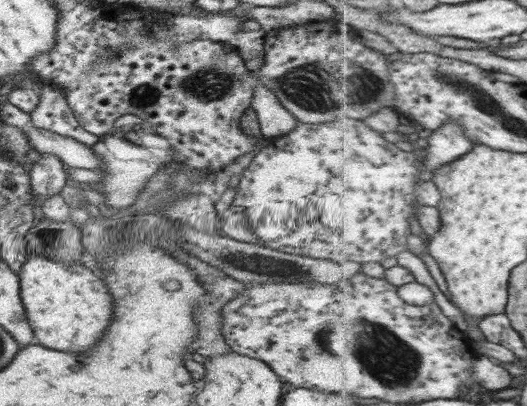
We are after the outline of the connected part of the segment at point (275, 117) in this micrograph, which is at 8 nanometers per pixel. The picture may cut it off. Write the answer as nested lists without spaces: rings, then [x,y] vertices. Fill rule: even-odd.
[[[261,87],[254,90],[250,107],[256,112],[260,133],[267,140],[297,126],[298,122],[277,102],[272,93]]]

